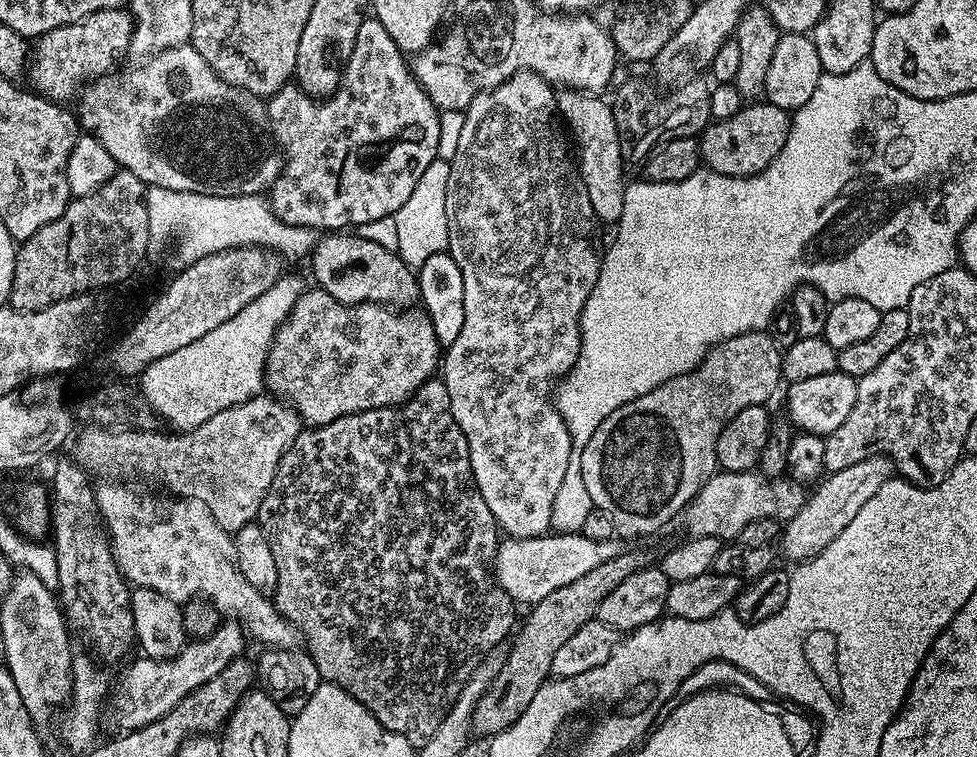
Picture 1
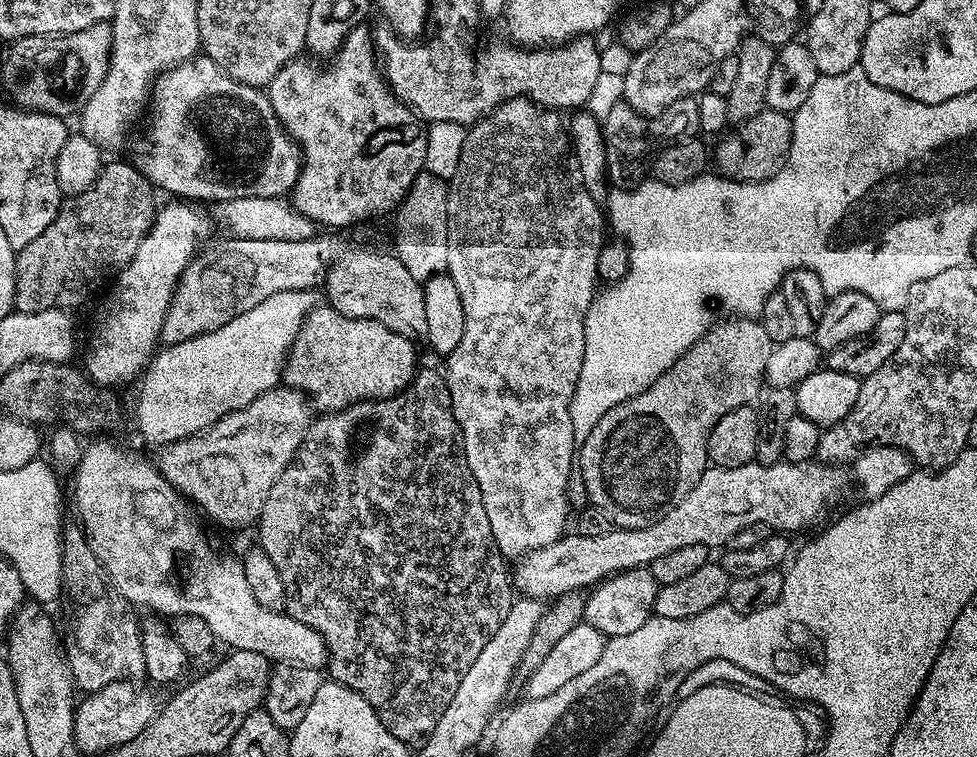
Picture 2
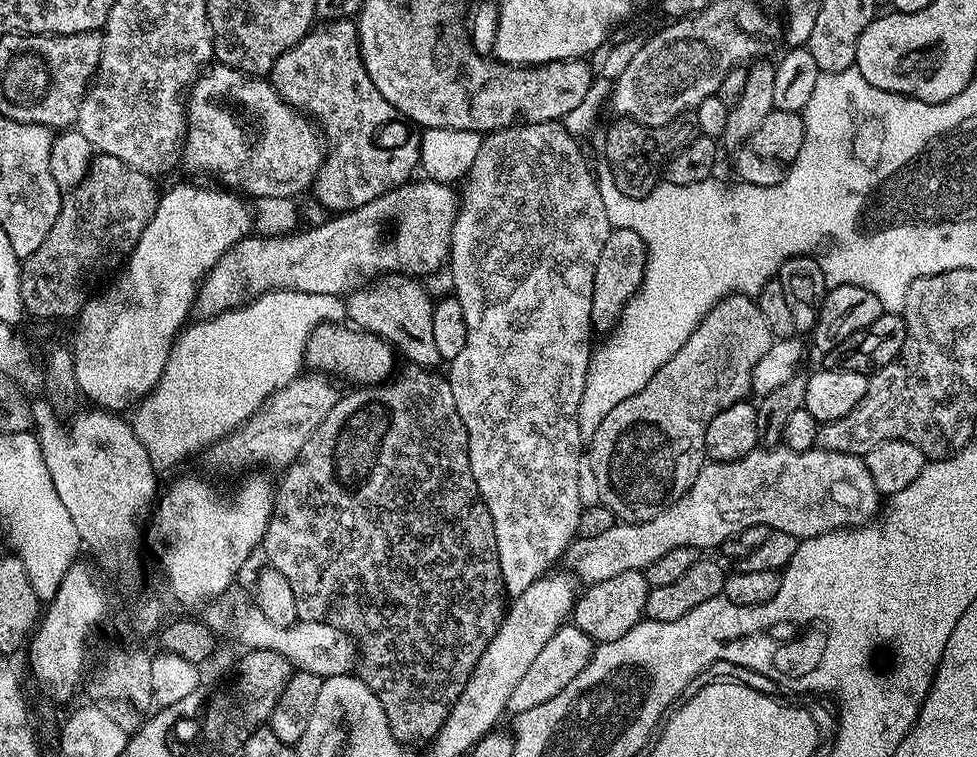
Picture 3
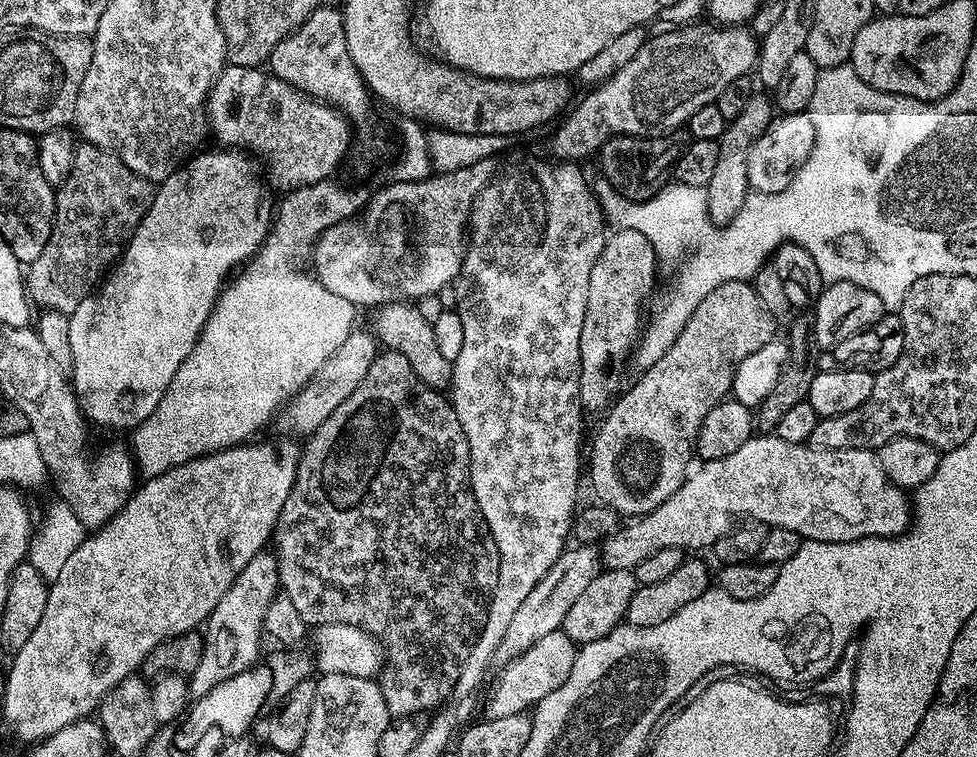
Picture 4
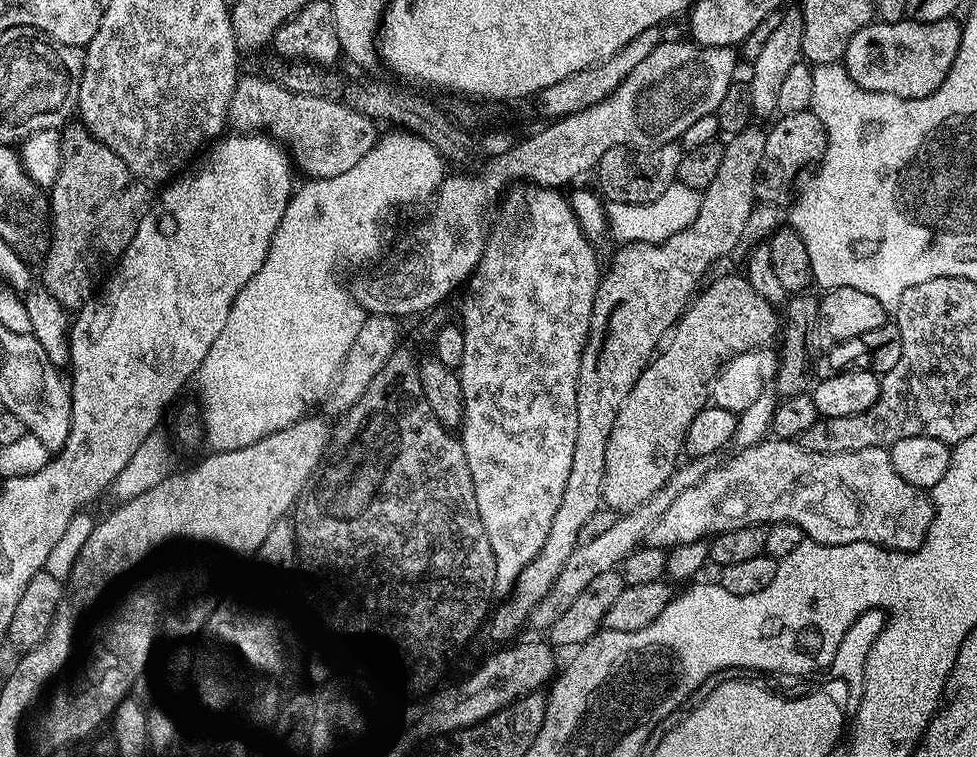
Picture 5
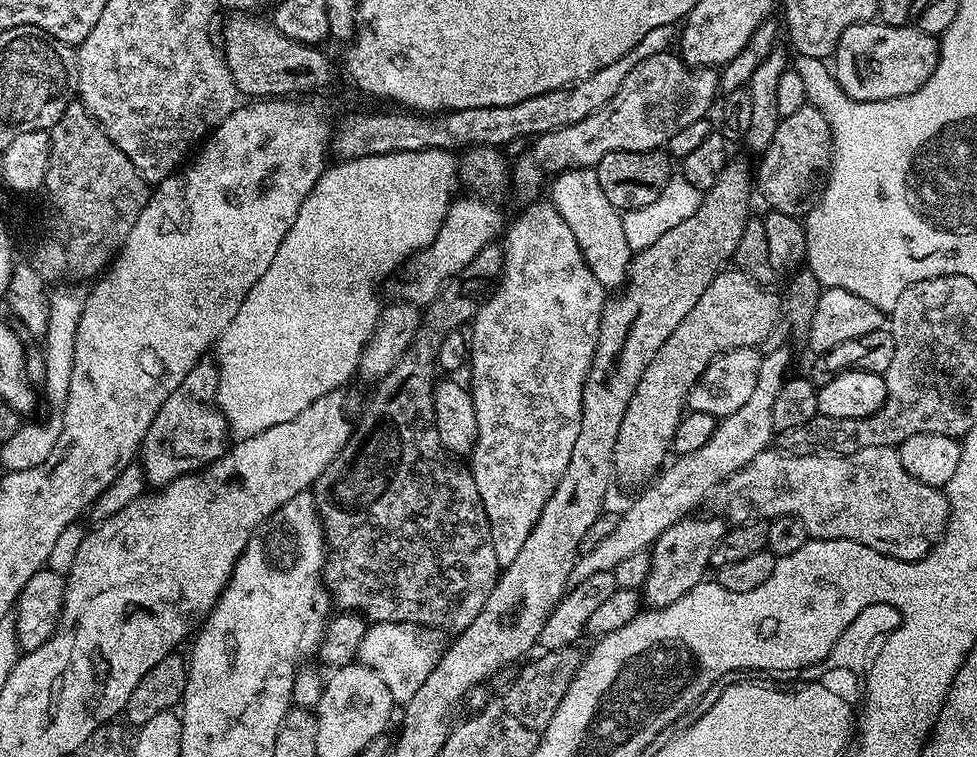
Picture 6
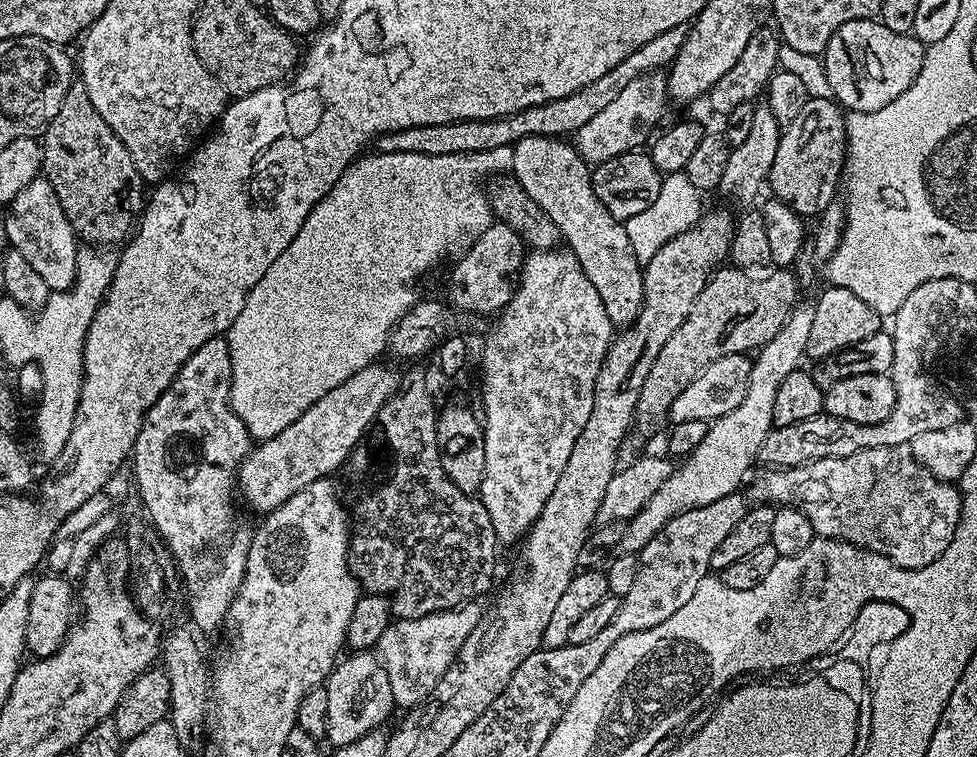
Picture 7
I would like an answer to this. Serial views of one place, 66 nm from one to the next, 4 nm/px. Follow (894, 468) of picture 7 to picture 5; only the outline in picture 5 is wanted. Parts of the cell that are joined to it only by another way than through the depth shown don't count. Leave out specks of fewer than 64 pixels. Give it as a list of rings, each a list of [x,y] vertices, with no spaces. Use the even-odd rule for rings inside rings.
[[[765,438],[749,448],[740,448],[737,456],[717,468],[709,467],[694,486],[670,502],[666,514],[654,522],[650,533],[653,548],[671,550],[679,544],[689,544],[717,536],[720,532],[758,524],[793,524],[804,532],[813,544],[849,544],[870,542],[892,552],[915,552],[928,537],[934,515],[934,501],[923,488],[910,486],[892,465],[888,448],[867,448],[842,454],[814,454],[791,440]]]

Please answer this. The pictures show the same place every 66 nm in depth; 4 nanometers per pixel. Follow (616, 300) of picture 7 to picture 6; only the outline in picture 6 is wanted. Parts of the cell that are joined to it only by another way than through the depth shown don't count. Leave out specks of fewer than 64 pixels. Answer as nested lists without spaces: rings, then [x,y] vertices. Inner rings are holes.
[[[567,168],[564,172],[555,173],[551,184],[550,202],[558,214],[562,214],[562,222],[566,222],[574,233],[586,258],[586,266],[590,266],[594,278],[598,278],[604,289],[619,289],[628,279],[628,266],[632,263],[634,249],[626,242],[626,234],[622,231],[621,209],[614,207],[610,198],[606,198],[595,168]]]

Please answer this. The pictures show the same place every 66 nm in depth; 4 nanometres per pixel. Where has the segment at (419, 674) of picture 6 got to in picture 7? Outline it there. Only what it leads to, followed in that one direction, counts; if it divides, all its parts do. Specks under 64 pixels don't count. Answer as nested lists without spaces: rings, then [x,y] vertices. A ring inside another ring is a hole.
[[[473,602],[463,605],[459,610],[435,612],[413,620],[397,619],[389,623],[375,651],[379,655],[380,665],[386,670],[386,678],[390,678],[392,703],[397,709],[415,708],[427,698],[430,690],[434,690],[434,686],[438,686],[442,674],[450,670],[466,638],[470,638],[474,626],[478,626],[483,618],[486,608],[482,605]]]

